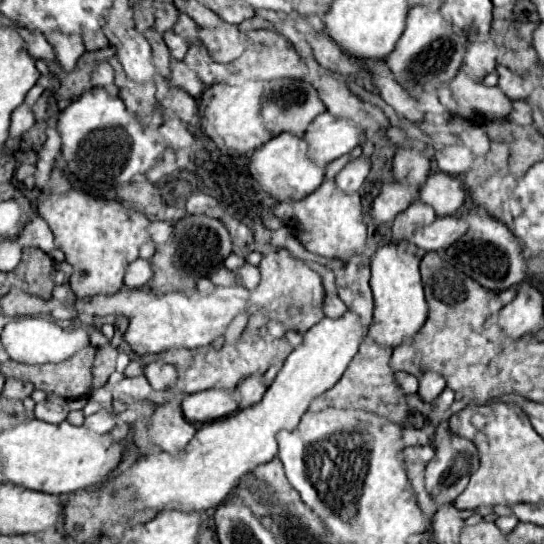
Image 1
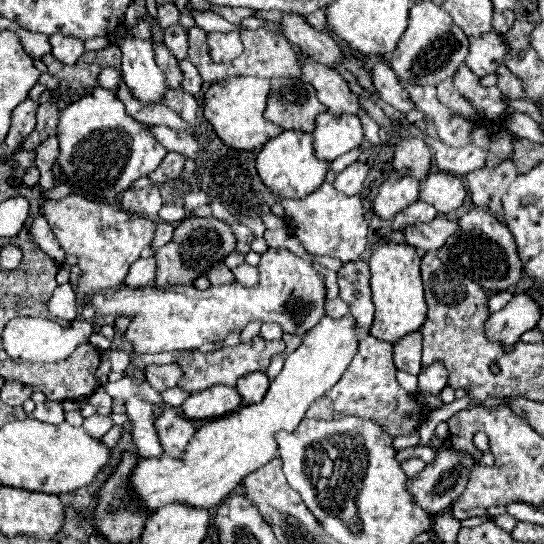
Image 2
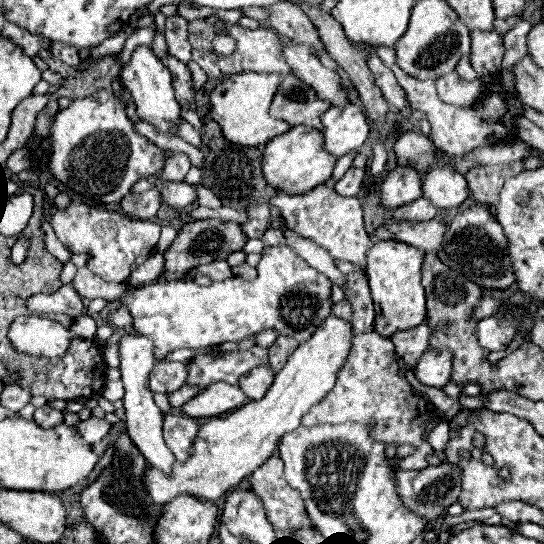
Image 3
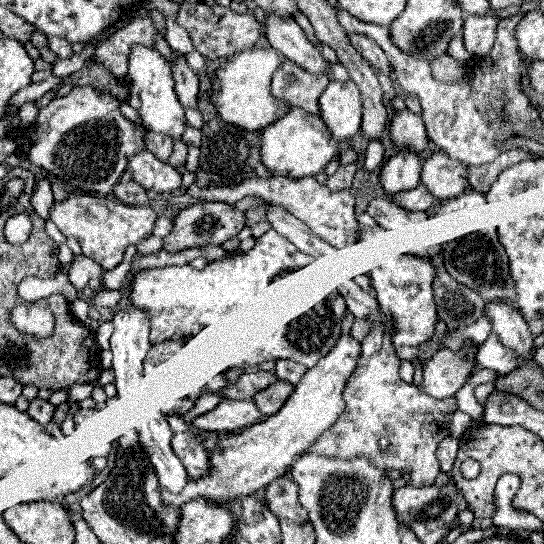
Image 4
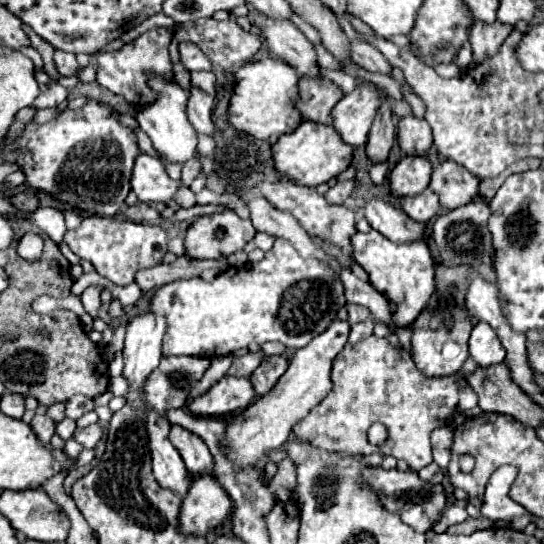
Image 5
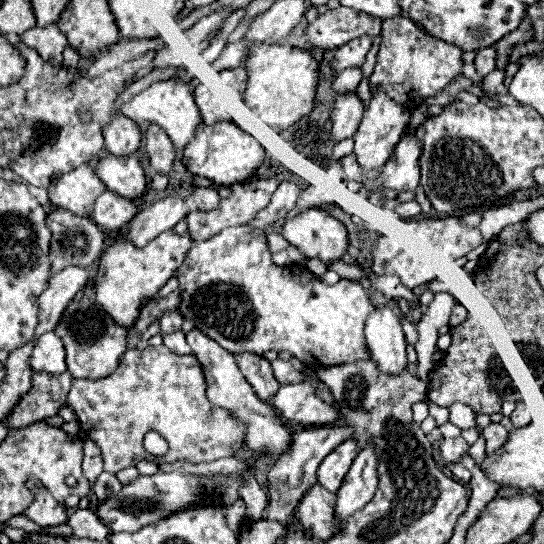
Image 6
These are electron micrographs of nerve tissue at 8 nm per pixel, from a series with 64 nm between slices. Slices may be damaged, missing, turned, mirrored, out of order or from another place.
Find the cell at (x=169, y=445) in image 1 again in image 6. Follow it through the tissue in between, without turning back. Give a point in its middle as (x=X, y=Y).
(x=329, y=475)

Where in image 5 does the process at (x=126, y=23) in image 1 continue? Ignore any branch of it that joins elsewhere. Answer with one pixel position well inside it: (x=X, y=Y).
(x=165, y=121)

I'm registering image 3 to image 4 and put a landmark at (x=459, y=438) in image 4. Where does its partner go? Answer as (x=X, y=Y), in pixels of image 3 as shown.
(x=452, y=425)

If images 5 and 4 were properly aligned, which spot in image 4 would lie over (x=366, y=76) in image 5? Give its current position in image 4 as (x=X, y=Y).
(x=357, y=59)

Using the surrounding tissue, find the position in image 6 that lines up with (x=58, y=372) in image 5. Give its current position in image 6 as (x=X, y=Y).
(x=479, y=377)

